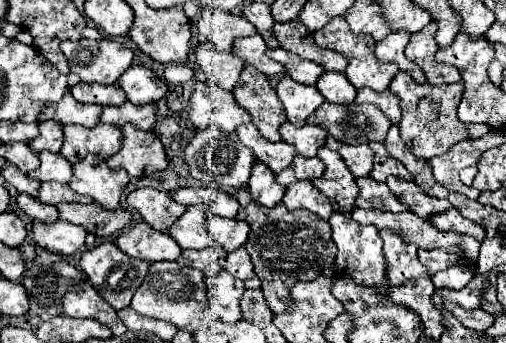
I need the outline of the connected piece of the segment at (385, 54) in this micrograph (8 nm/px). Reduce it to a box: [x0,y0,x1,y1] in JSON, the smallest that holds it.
[374,30,426,82]

